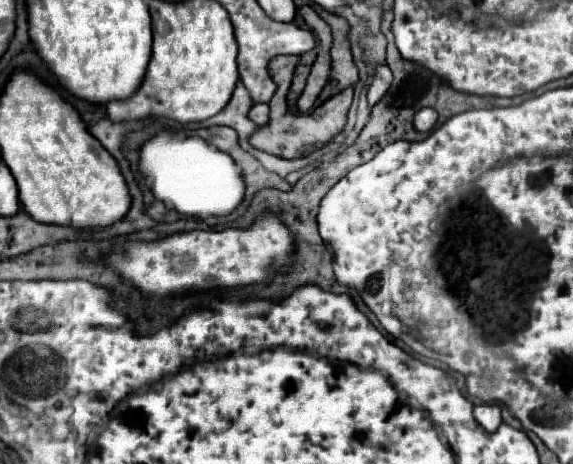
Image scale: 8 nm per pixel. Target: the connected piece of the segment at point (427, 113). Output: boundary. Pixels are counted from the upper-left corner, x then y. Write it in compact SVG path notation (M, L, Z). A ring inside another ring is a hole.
M431 107L419 109L417 115L413 117L413 127L419 133L429 133L429 129L433 129L435 123L437 123L437 111L433 111Z

